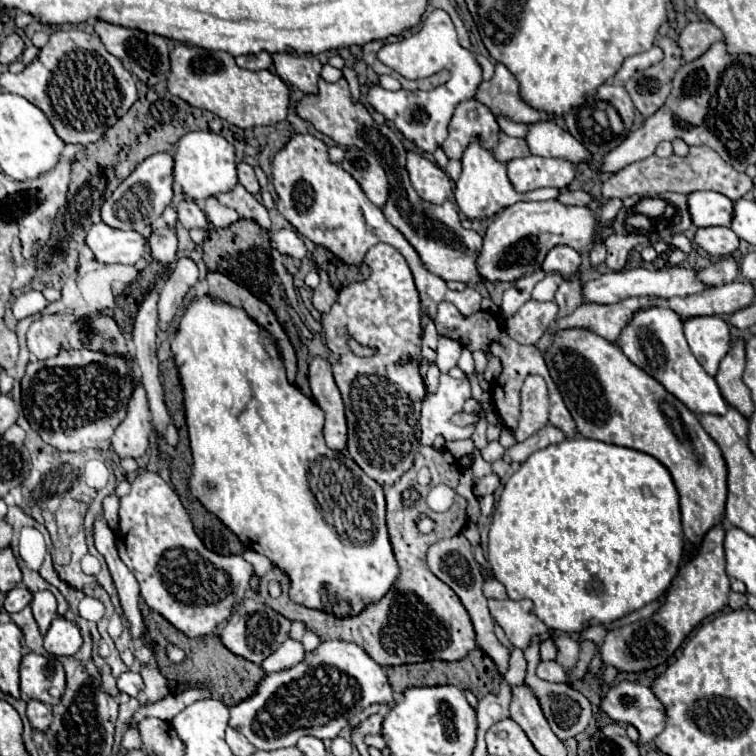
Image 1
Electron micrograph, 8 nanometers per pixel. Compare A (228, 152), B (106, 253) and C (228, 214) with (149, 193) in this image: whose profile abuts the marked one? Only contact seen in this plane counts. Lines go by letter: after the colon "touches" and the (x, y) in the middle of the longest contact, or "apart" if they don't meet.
A: touches (173, 166)
B: touches (119, 228)
C: apart

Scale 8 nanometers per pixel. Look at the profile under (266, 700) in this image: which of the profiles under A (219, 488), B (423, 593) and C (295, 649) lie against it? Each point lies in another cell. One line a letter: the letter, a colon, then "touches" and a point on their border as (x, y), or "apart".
A: apart
B: touches (360, 646)
C: touches (289, 666)

